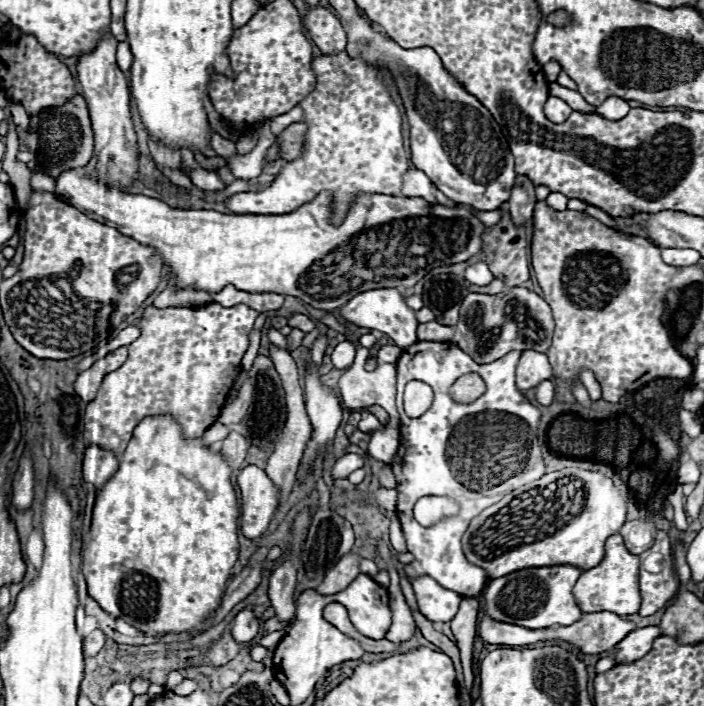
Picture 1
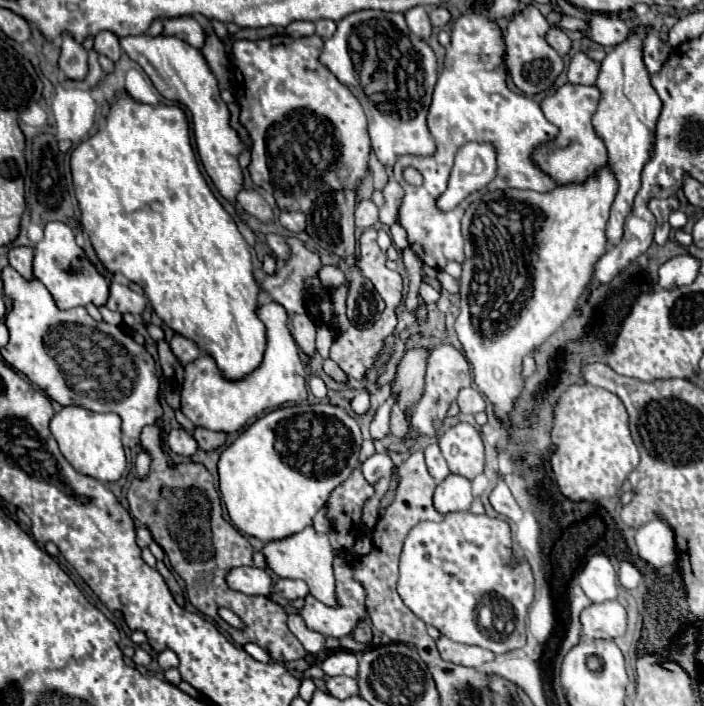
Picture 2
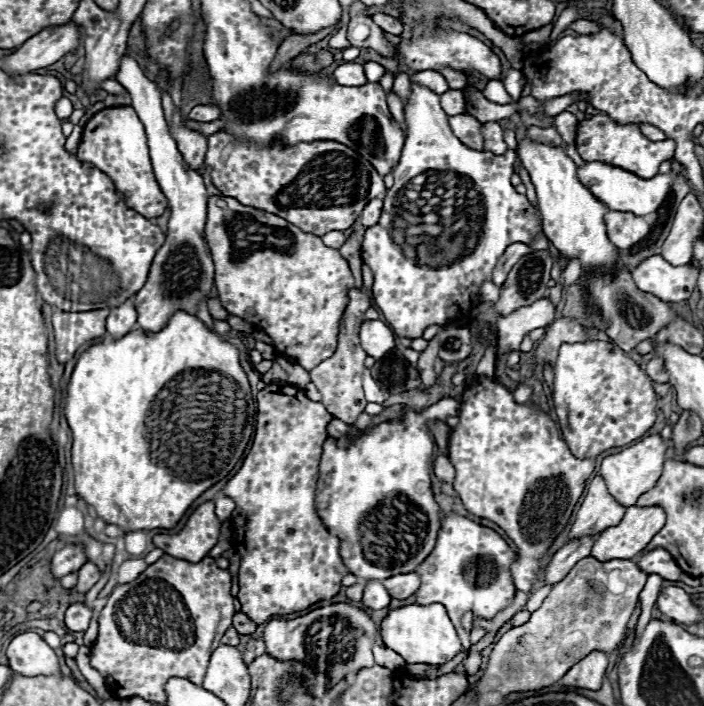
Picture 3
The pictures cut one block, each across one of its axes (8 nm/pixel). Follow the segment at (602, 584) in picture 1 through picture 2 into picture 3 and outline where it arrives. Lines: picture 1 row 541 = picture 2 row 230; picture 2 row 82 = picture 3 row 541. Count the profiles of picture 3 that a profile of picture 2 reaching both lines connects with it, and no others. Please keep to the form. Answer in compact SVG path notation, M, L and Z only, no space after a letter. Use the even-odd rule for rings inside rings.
M630 506L626 508L626 514L618 526L612 526L598 536L592 548L592 556L602 562L614 558L632 560L662 530L664 522L666 514L658 506L652 508Z

